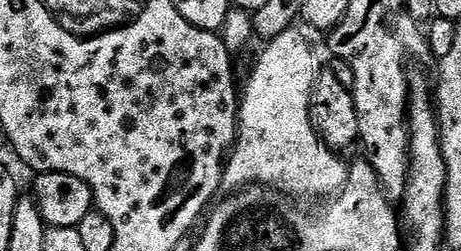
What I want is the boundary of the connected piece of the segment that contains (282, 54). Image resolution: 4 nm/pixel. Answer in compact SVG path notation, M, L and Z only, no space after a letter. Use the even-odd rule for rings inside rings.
M291 28L284 31L284 33L269 39L265 43L266 46L262 50L262 55L258 58L258 63L254 66L254 71L250 74L250 79L247 80L246 86L244 82L244 89L240 94L240 105L238 107L238 137L234 139L233 147L224 163L222 172L221 189L226 192L233 192L242 189L243 186L271 186L274 190L281 190L284 194L289 194L295 200L301 198L326 198L337 195L338 191L342 189L342 185L346 183L346 175L348 173L347 163L341 162L339 155L335 151L330 150L323 142L316 136L316 132L310 123L308 116L308 104L310 103L310 93L312 92L312 84L314 83L314 75L316 67L314 67L314 54L310 51L310 42L304 35L298 31L298 28Z

